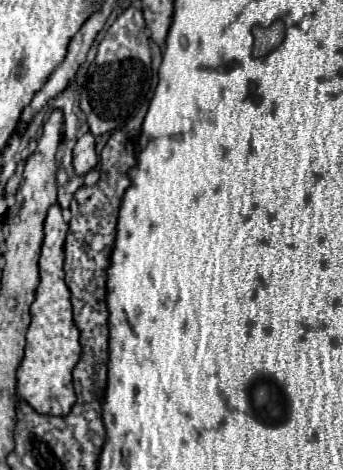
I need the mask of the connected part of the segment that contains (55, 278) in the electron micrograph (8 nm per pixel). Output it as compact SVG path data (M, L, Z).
M53 204L45 218L45 238L39 258L39 286L35 302L31 304L31 326L27 332L25 358L17 368L17 392L39 414L67 416L75 404L75 390L71 372L79 360L79 330L73 324L71 294L63 280L63 244L67 236L67 224L61 216L59 204Z

